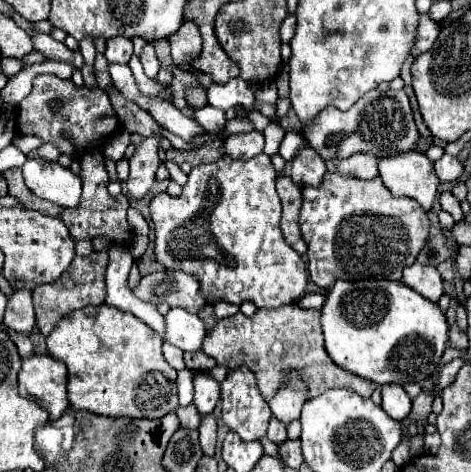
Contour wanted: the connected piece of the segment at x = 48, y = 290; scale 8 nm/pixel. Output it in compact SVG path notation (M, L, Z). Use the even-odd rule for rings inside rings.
M95 251L89 257L75 257L73 265L65 271L65 277L57 285L41 285L33 291L33 305L37 313L37 327L41 335L49 335L53 327L71 311L83 309L85 305L103 305L105 301L105 269L107 269L107 251Z

